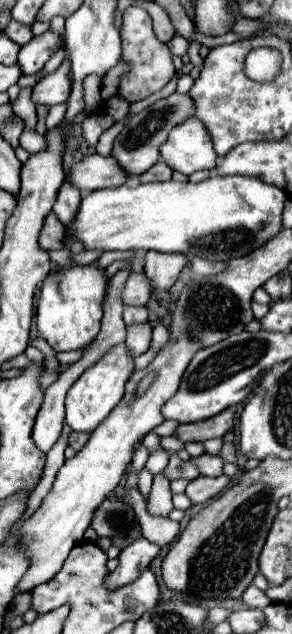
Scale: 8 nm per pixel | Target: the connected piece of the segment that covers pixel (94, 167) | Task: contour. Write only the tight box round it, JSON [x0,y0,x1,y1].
[70,154,130,194]

